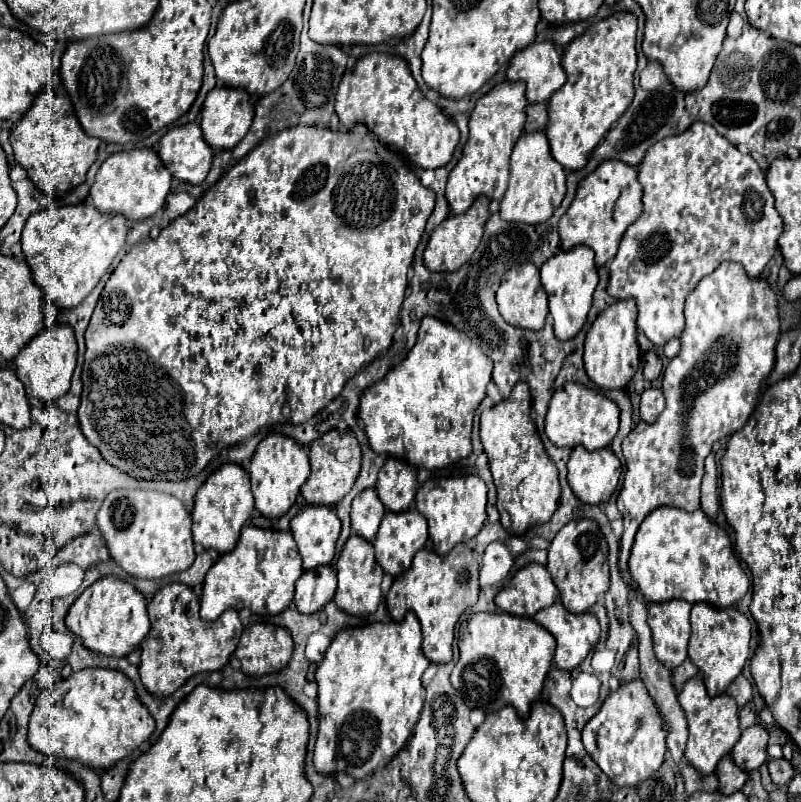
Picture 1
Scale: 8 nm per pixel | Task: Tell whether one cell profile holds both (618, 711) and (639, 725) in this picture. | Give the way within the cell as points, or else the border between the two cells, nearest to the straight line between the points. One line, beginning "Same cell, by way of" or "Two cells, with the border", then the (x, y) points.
Same cell, by way of (626, 720)

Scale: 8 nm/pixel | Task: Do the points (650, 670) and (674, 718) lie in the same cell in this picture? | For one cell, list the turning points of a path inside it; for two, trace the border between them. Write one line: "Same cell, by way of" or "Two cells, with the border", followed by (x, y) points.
Same cell, by way of (667, 692)

